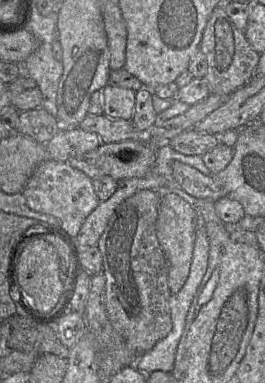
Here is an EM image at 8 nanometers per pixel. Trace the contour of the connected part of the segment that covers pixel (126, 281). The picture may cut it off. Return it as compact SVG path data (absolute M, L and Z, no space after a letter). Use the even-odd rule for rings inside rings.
M143 189L125 199L115 209L97 243L103 259L108 320L139 355L172 329L167 259L156 235L161 192Z

